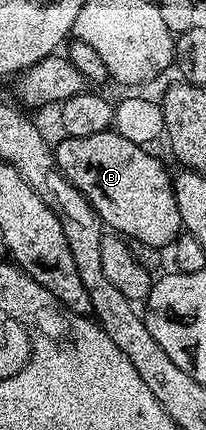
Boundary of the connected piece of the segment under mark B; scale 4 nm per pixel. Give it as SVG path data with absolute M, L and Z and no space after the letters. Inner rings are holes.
M116 130L90 136L65 136L55 144L57 166L63 175L83 193L97 211L102 225L109 224L114 233L129 240L147 242L147 246L165 250L182 235L181 215L177 205L177 191L173 189L173 176L136 139L120 136Z

